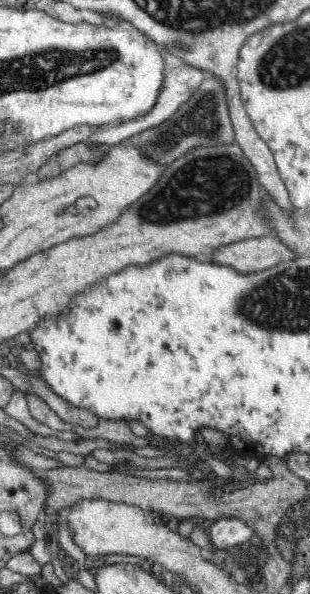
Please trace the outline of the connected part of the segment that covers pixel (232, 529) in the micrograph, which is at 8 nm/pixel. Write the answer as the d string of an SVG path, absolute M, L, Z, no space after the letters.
M219 518L206 532L213 543L213 549L225 551L232 545L246 544L255 539L254 530L243 519Z

